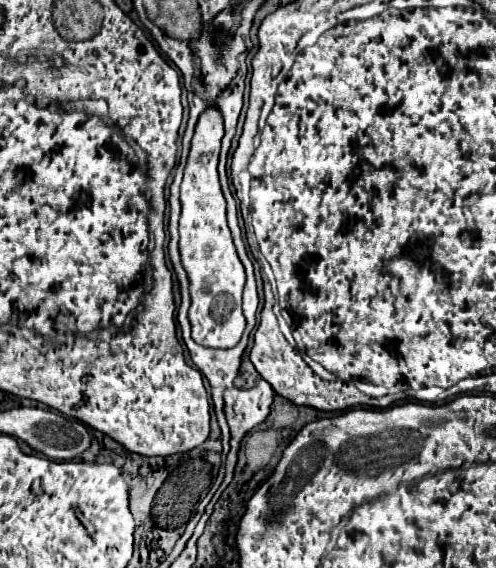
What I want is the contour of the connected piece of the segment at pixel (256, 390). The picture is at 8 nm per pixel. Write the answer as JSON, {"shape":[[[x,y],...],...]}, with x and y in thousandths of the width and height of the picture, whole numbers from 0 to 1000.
{"shape":[[[524,669],[524,676],[516,676],[504,687],[460,683],[452,690],[452,708],[456,708],[452,725],[468,764],[464,796],[480,796],[492,764],[536,739],[544,725],[548,697],[552,697],[552,687],[536,669]]]}

